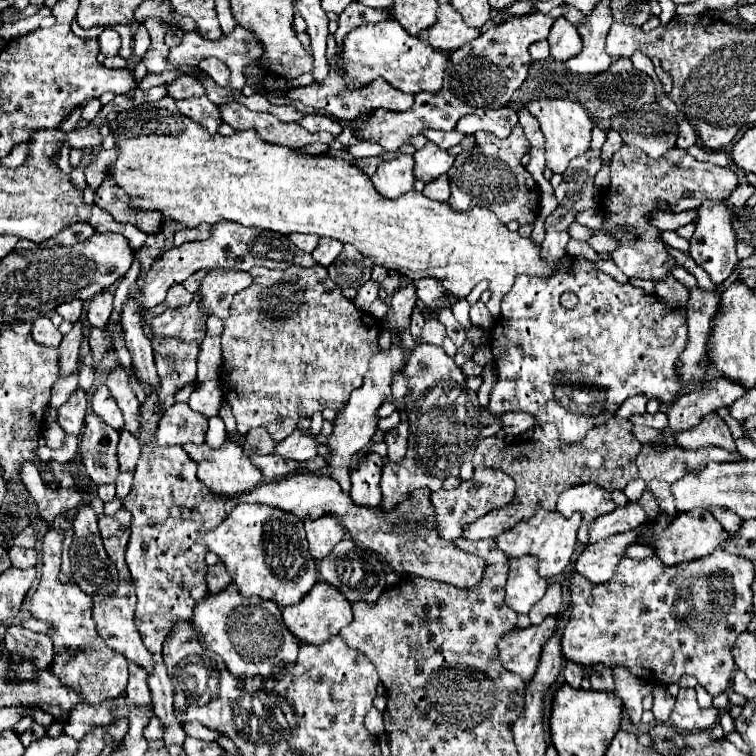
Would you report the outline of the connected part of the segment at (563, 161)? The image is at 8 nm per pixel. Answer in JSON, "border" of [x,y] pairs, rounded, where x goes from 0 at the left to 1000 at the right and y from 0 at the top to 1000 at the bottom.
{"border":[[[706,130],[704,135],[696,138],[696,143],[712,156],[714,167],[717,167],[717,177],[720,177],[720,196],[722,196],[722,220],[733,228],[733,230],[743,230],[754,212],[772,204],[780,196],[780,180],[783,180],[783,169],[786,161],[783,156],[775,151],[775,146],[770,146],[770,140],[765,140],[765,135],[757,135],[754,130]]]}

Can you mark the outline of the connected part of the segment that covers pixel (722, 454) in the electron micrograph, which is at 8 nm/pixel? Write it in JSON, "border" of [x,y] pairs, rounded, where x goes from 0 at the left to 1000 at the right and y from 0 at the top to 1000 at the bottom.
{"border":[[[852,585],[849,595],[841,606],[847,632],[852,638],[878,635],[884,640],[897,638],[910,624],[921,624],[937,611],[974,611],[987,608],[979,598],[963,598],[947,590],[931,590],[923,595],[905,595],[899,590],[881,590],[881,595],[870,598],[862,593],[862,585]]]}

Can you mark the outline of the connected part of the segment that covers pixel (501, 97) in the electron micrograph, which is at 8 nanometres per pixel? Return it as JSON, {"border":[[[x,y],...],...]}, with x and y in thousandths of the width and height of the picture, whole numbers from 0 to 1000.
{"border":[[[735,11],[728,19],[706,16],[698,21],[680,21],[664,32],[648,34],[638,48],[622,56],[622,61],[611,61],[595,71],[585,119],[553,122],[548,127],[548,140],[537,148],[497,146],[495,156],[489,156],[484,167],[474,167],[474,161],[452,161],[452,164],[468,169],[471,177],[484,188],[497,188],[508,193],[513,201],[524,201],[529,193],[540,190],[542,180],[550,180],[563,169],[601,172],[603,161],[616,151],[638,151],[638,146],[643,143],[664,143],[675,138],[680,119],[685,119],[698,101],[704,85],[698,61],[709,53],[725,50],[733,24],[743,19],[746,13]]]}

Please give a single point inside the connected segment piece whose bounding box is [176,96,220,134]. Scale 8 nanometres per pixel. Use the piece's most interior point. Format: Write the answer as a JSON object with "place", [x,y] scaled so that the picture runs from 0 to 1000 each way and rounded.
{"place":[266,146]}

